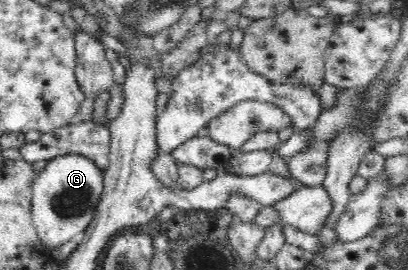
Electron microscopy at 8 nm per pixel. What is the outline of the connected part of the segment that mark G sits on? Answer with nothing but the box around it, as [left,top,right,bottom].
[32,154,103,254]

